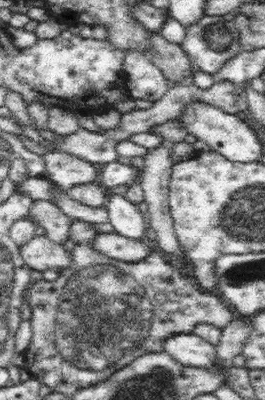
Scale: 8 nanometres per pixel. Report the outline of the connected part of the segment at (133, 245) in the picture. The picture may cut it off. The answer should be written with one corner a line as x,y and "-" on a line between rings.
116,233
96,236
96,240
94,240
92,246
94,246
94,250
98,250
110,258
128,263
141,262
151,254
146,239
132,239

